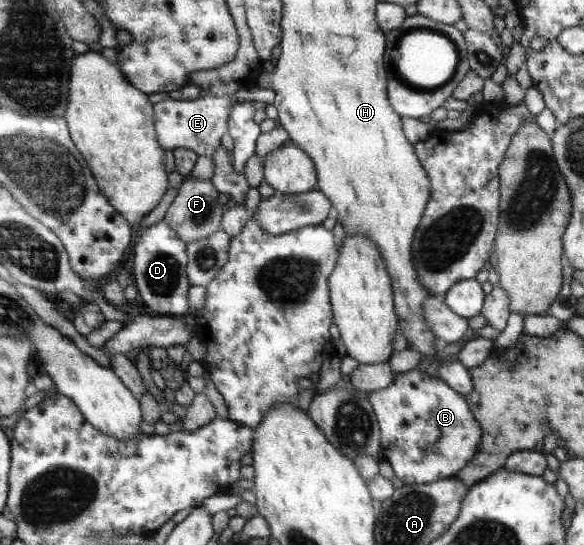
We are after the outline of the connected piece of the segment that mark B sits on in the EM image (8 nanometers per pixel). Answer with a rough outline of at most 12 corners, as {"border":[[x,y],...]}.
{"border":[[411,365],[364,395],[404,485],[478,451],[465,397]]}

